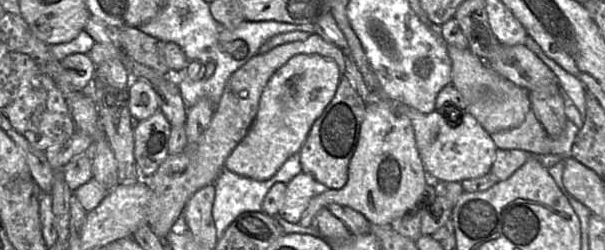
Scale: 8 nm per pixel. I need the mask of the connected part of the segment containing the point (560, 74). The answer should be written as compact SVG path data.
M527 35L525 45L555 74L564 96L578 109L585 121L587 90L583 83L549 58L532 37Z

